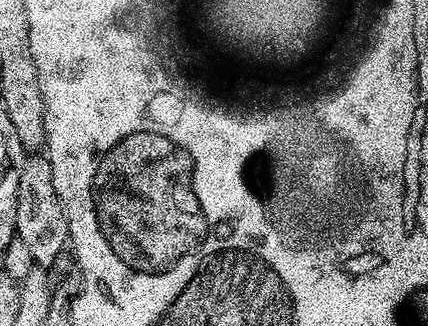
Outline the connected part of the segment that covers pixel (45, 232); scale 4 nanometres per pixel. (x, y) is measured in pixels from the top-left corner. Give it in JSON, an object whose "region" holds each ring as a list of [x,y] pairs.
{"region":[[[25,157],[22,180],[18,180],[18,208],[16,209],[16,237],[30,248],[35,265],[47,268],[69,245],[68,221],[58,192],[54,192],[54,172],[47,157]]]}

